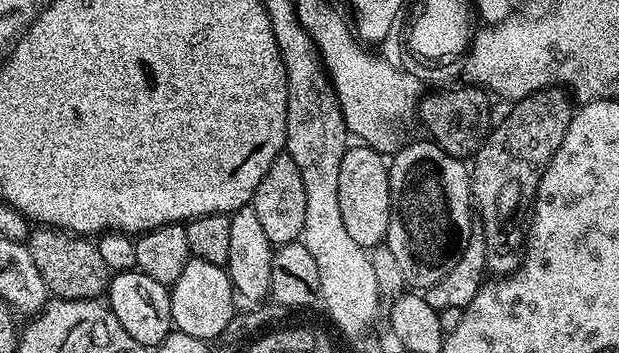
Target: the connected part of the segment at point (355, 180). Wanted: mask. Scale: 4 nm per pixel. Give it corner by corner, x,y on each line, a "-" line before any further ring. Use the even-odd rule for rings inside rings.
367,145
349,146
342,157
342,170
338,172
338,205
342,205
342,222
358,245
371,249
387,240
392,206
388,163
381,152

